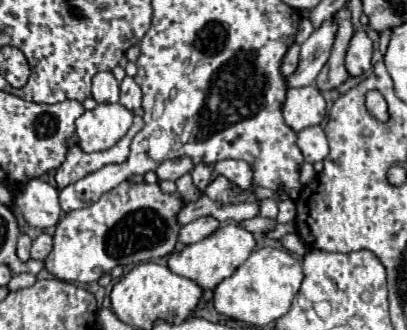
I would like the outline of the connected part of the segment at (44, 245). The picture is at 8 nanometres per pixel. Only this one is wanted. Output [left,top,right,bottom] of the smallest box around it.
[30,232,52,260]

